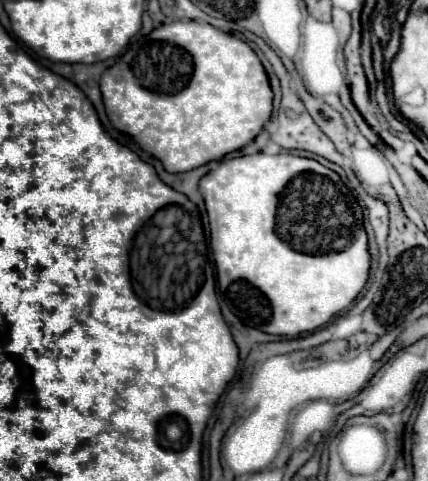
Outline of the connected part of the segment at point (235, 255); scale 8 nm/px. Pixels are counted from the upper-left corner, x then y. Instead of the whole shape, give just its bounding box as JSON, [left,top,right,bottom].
[200,153,370,337]

